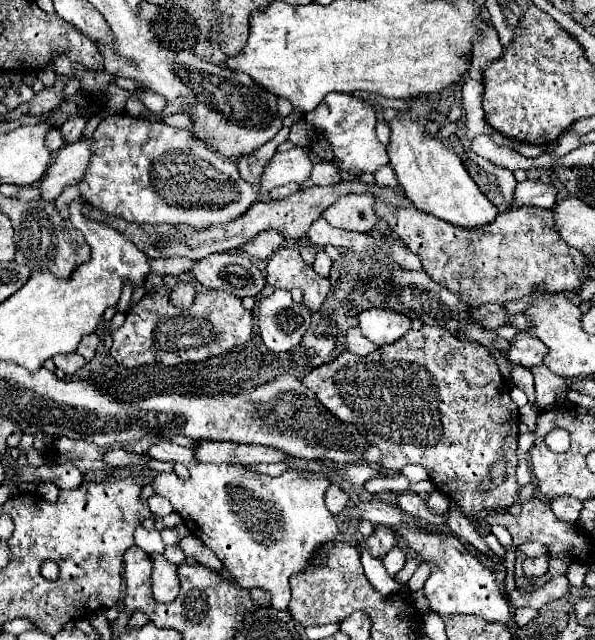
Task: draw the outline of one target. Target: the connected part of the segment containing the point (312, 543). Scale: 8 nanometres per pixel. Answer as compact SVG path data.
M157 442L153 444L147 454L157 460L179 460L187 466L191 472L189 480L181 480L175 472L171 474L157 474L153 478L153 488L159 496L165 496L175 512L181 514L185 524L191 528L191 532L201 538L201 542L215 552L215 556L223 562L223 566L235 576L237 584L241 588L265 588L269 590L273 598L273 606L287 608L287 602L291 598L289 590L289 576L301 572L307 564L313 552L329 540L335 540L337 536L337 524L333 514L327 510L323 496L331 484L329 476L323 472L309 472L299 468L289 468L285 474L273 478L266 474L258 474L241 466L241 464L205 464L195 458L193 448L183 448L173 442Z

